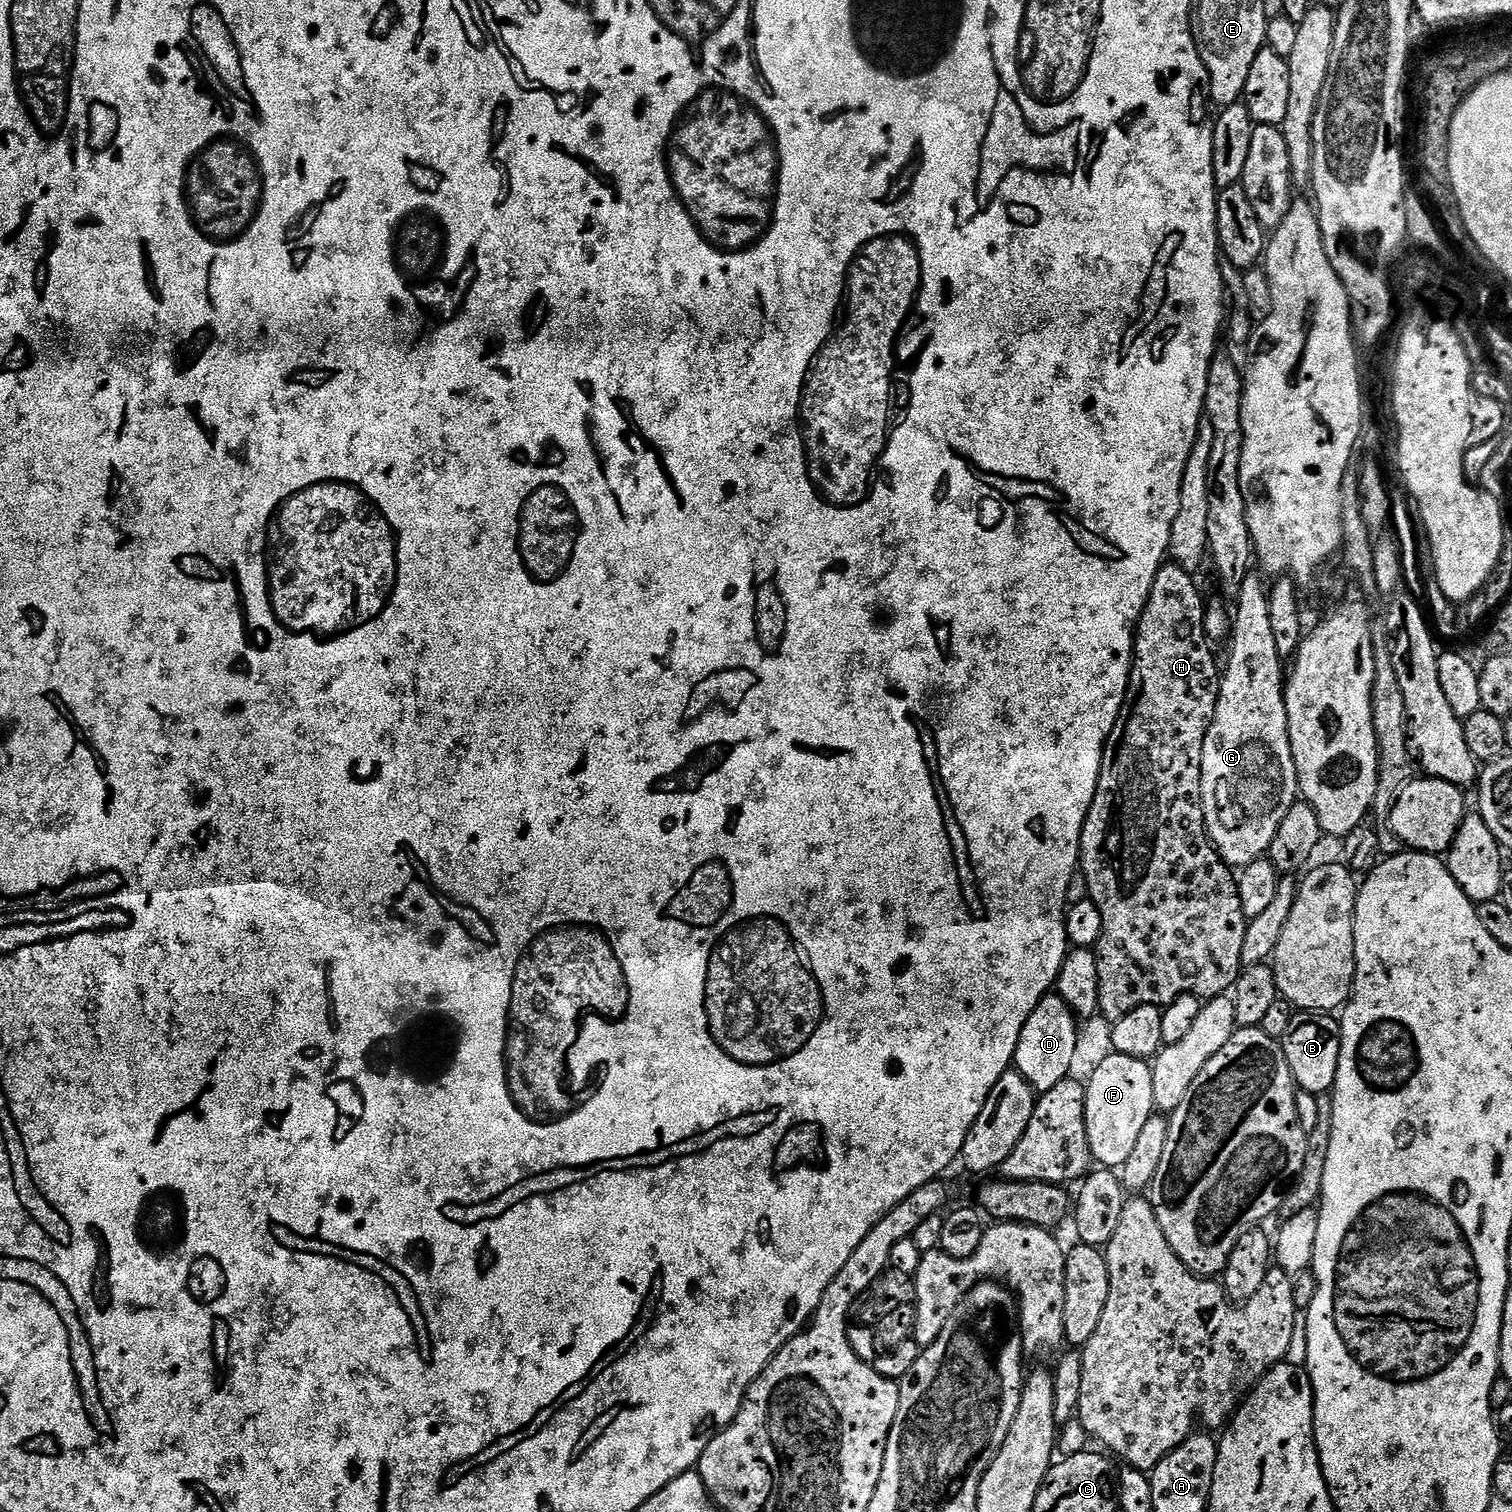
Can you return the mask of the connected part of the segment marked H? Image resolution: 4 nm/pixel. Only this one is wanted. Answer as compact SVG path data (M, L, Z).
M1165 562L1154 578L1150 598L1146 602L1140 621L1136 624L1136 646L1132 657L1132 673L1128 683L1128 693L1124 699L1118 722L1108 736L1104 747L1102 766L1098 774L1098 786L1090 810L1086 814L1086 822L1082 826L1078 868L1084 873L1088 883L1089 897L1097 904L1098 911L1102 914L1101 938L1094 947L1098 962L1099 1015L1111 1022L1126 1018L1126 1014L1130 1014L1130 1010L1134 1010L1138 1006L1150 1006L1151 1004L1166 1006L1179 996L1193 995L1201 998L1223 996L1236 983L1242 971L1242 942L1250 920L1243 914L1237 877L1234 875L1233 869L1220 859L1220 854L1216 851L1212 841L1209 840L1208 830L1204 827L1202 746L1206 742L1206 734L1212 725L1214 710L1220 697L1222 672L1218 664L1216 668L1216 660L1212 657L1213 645L1204 632L1206 600L1200 597L1200 588L1192 576L1195 575L1182 565Z

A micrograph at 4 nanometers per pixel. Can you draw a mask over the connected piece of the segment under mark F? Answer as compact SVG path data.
M1112 1054L1101 1062L1090 1078L1084 1093L1086 1134L1090 1142L1092 1159L1105 1169L1116 1170L1124 1165L1134 1151L1134 1142L1142 1126L1153 1116L1154 1082L1149 1061Z

